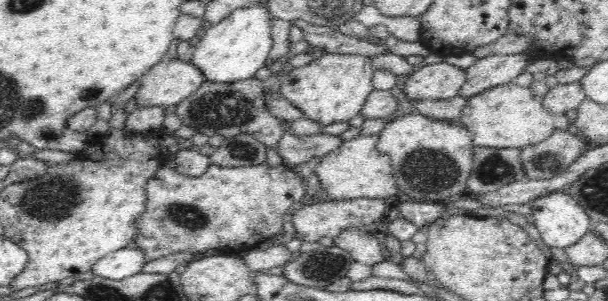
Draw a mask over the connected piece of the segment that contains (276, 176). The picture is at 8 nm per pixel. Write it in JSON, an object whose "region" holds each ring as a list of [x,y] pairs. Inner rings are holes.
{"region":[[[265,161],[263,165],[255,165],[253,167],[222,167],[219,165],[211,165],[206,170],[206,173],[201,176],[187,176],[178,173],[175,168],[169,169],[169,167],[163,165],[147,183],[146,193],[148,201],[145,204],[145,213],[141,213],[140,217],[137,217],[136,227],[138,228],[138,235],[134,240],[134,245],[145,254],[145,263],[177,251],[198,253],[207,251],[207,249],[223,249],[223,251],[227,251],[227,253],[236,254],[241,251],[246,251],[247,253],[251,251],[251,249],[255,249],[255,247],[257,247],[259,243],[265,241],[265,239],[275,236],[281,231],[284,224],[283,215],[287,213],[287,209],[291,209],[291,205],[297,203],[301,204],[301,199],[306,196],[307,187],[305,179],[298,175],[294,169],[290,169],[290,167],[287,167],[285,164],[273,167],[273,165],[268,165]]]}

